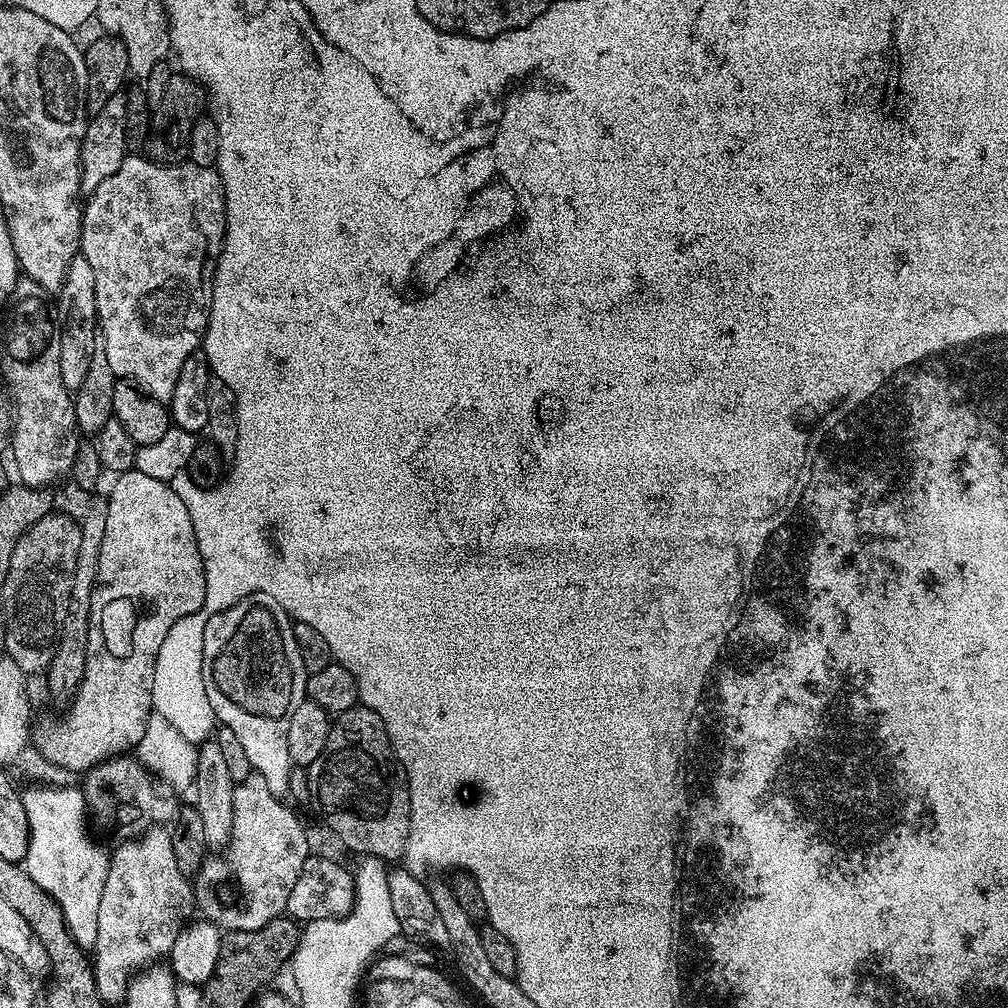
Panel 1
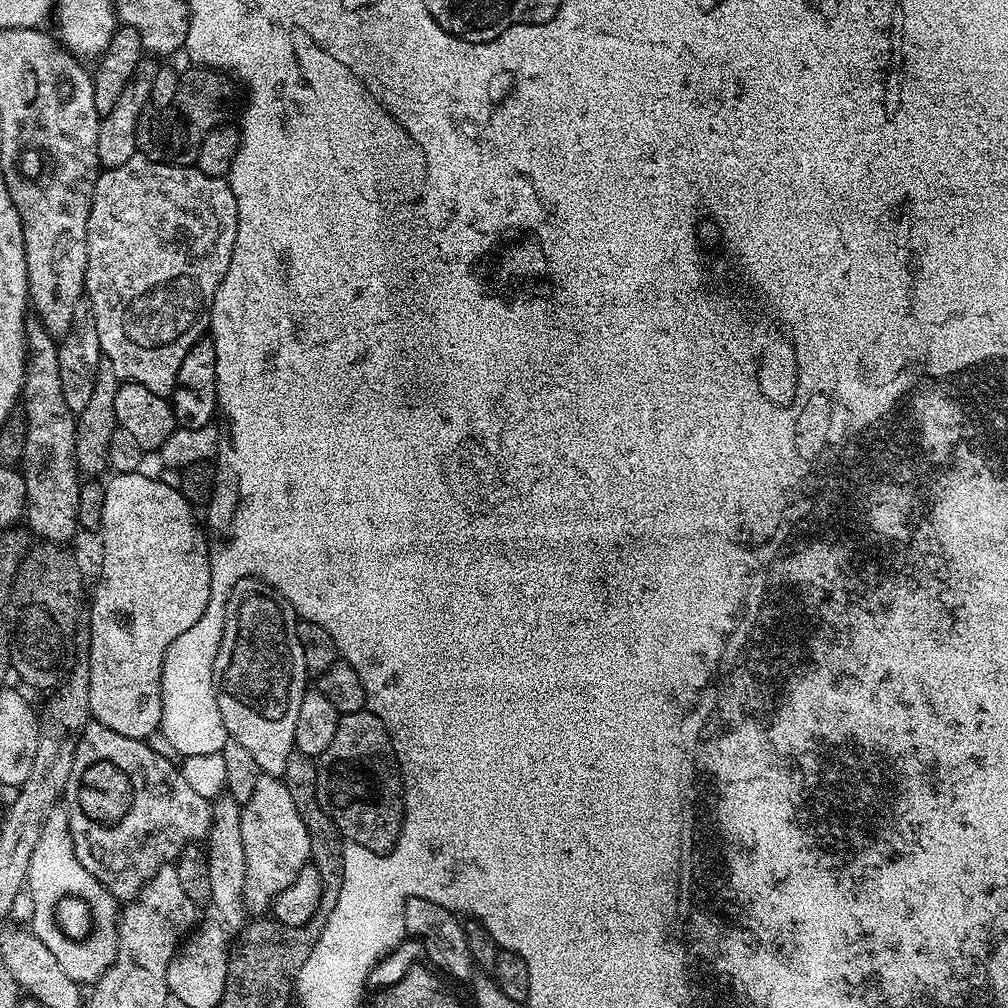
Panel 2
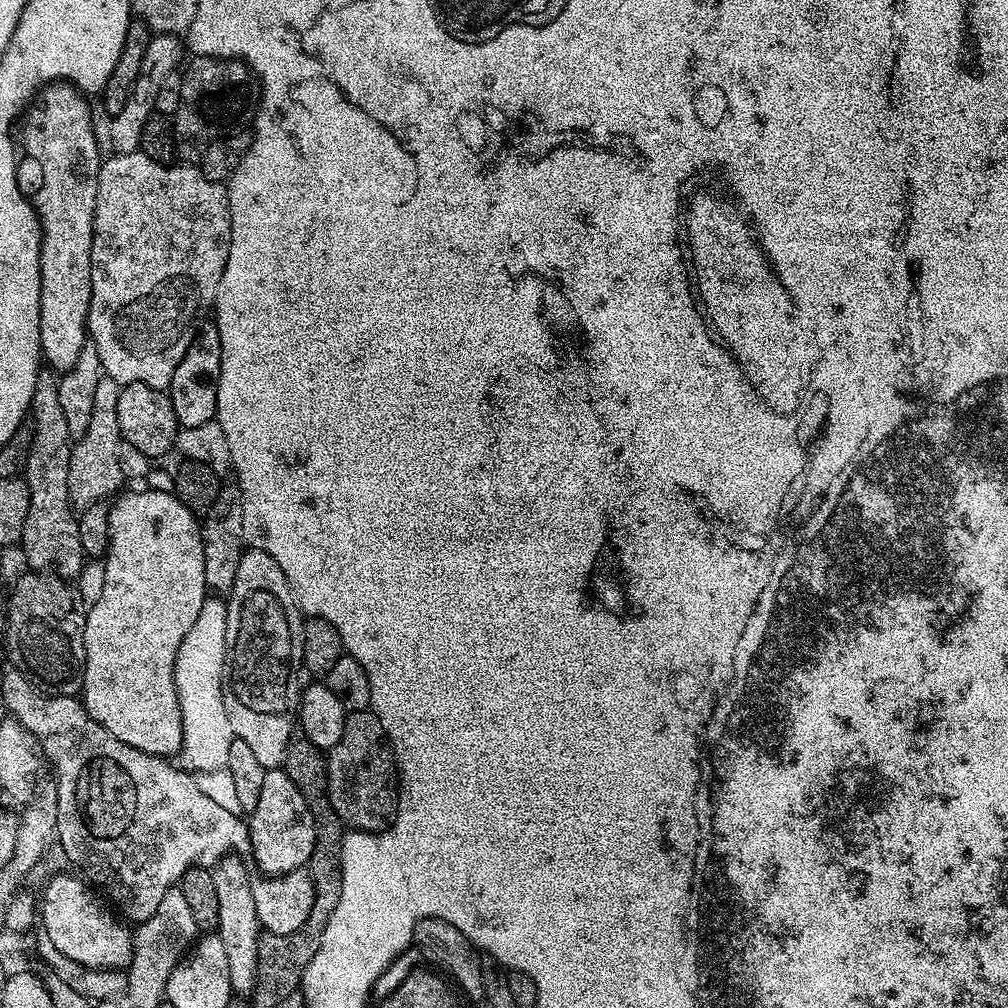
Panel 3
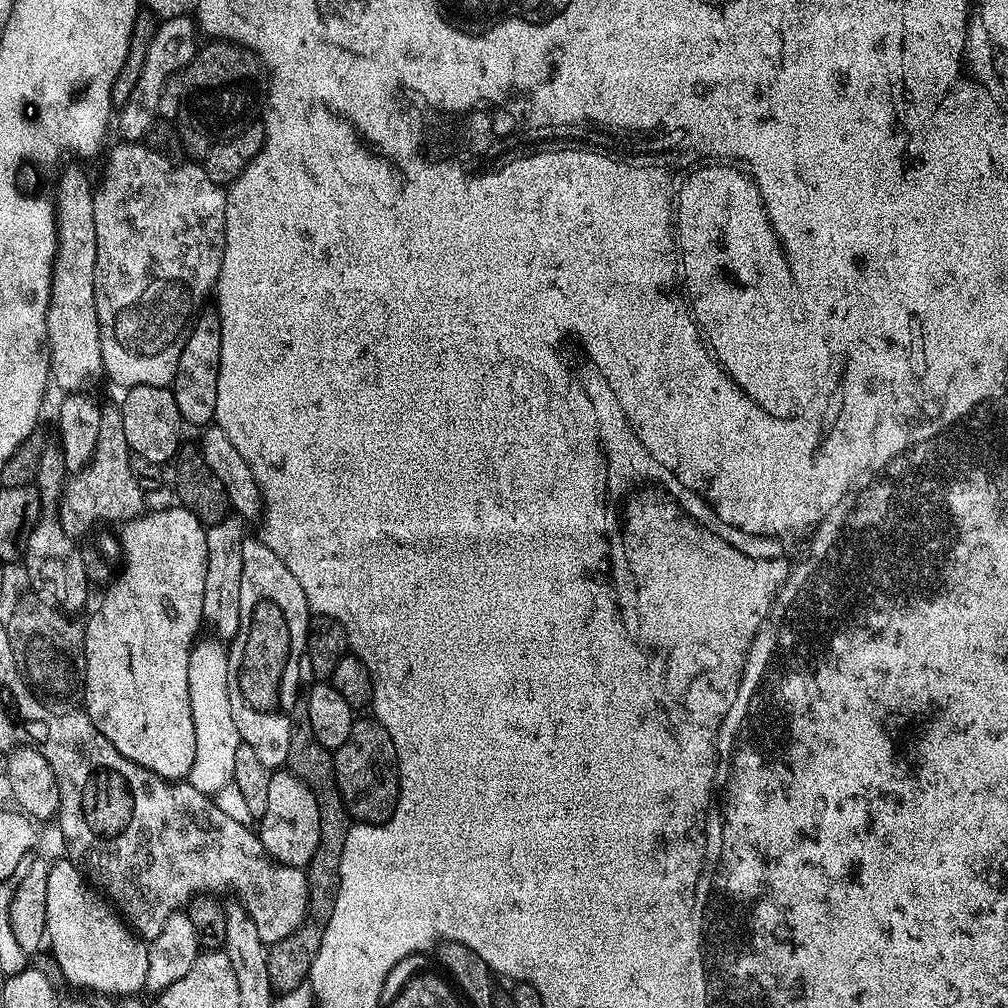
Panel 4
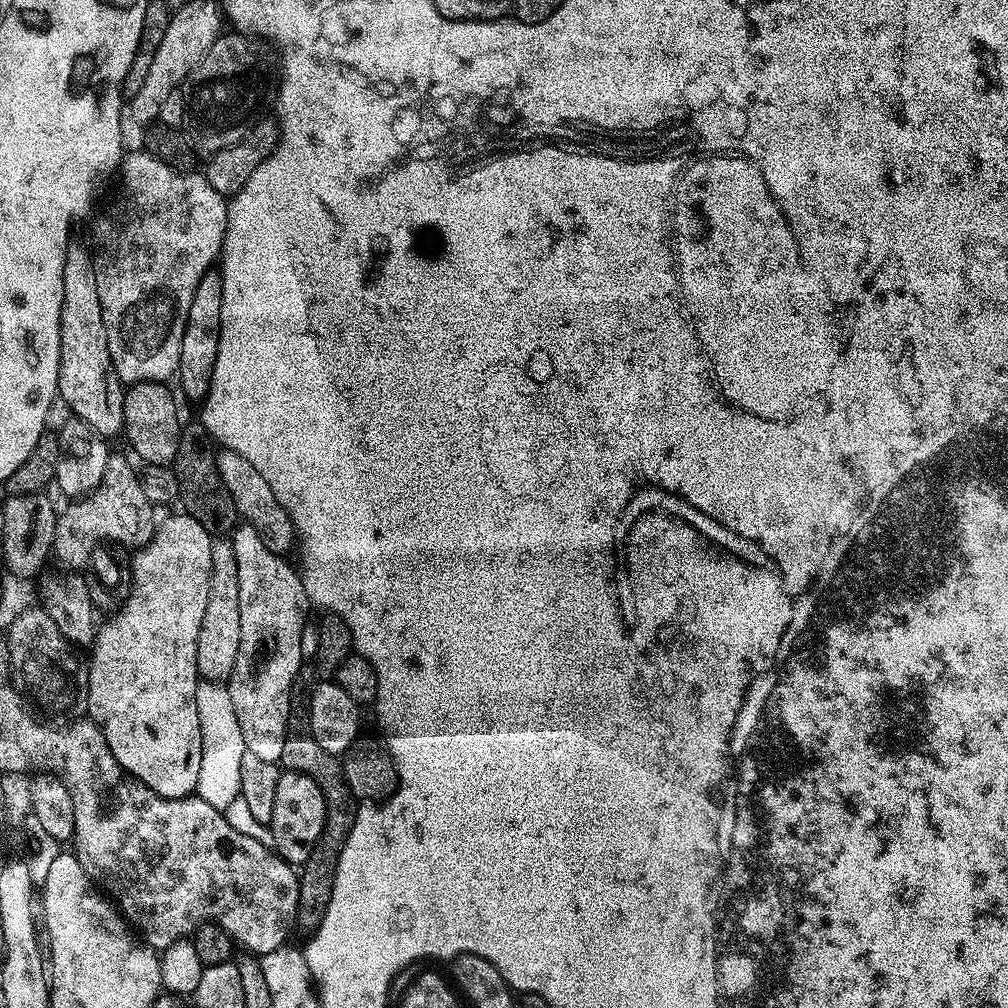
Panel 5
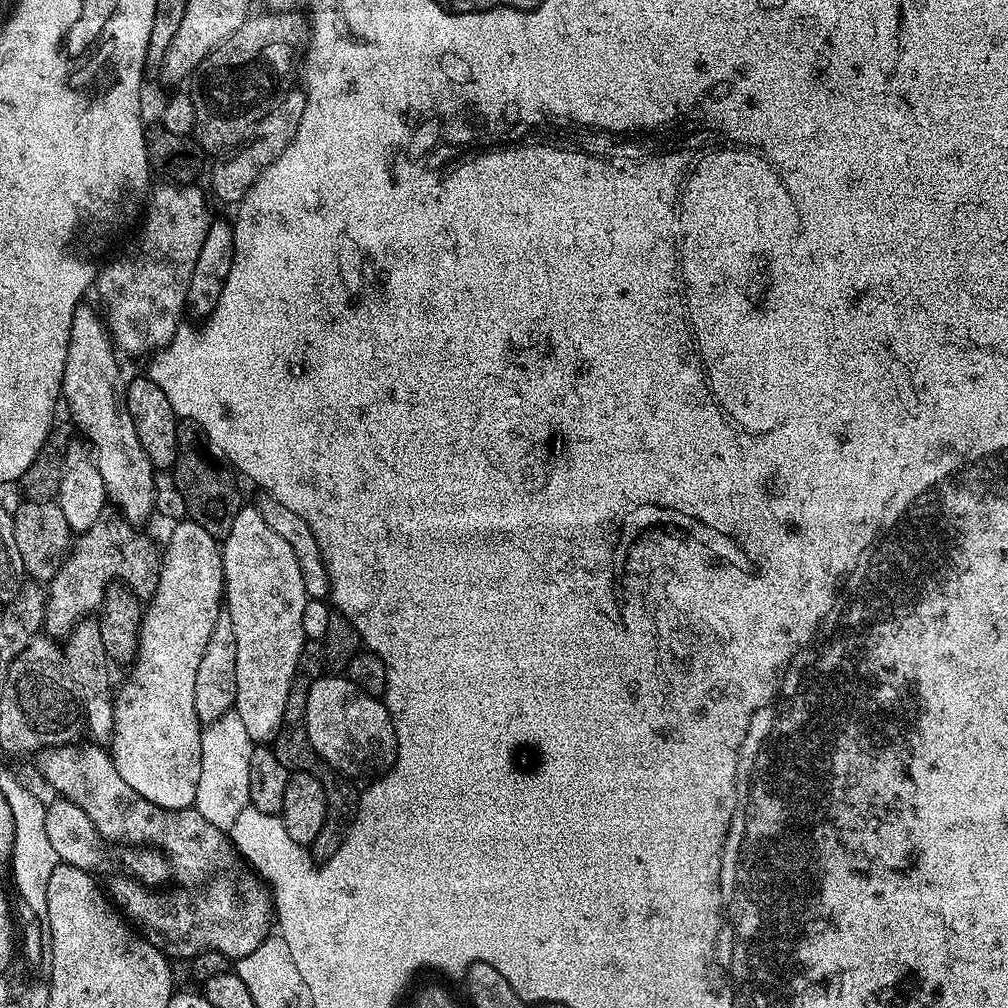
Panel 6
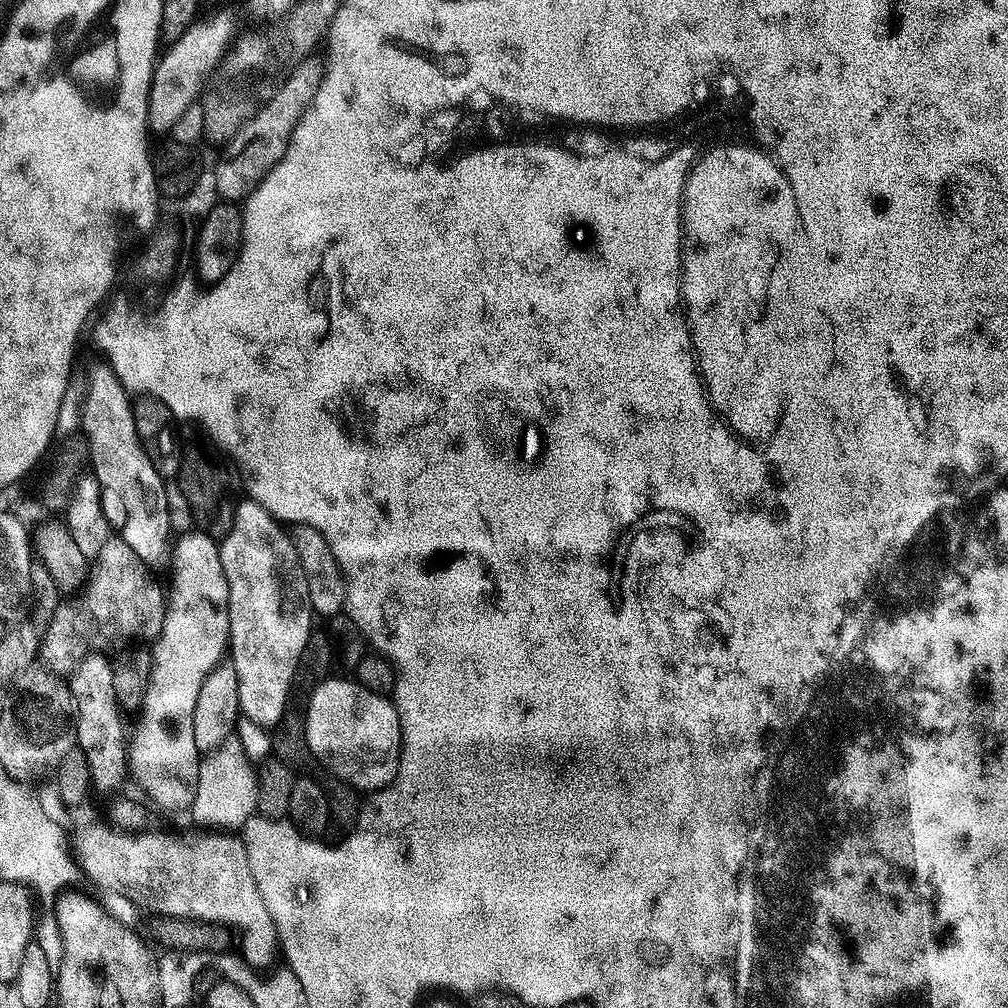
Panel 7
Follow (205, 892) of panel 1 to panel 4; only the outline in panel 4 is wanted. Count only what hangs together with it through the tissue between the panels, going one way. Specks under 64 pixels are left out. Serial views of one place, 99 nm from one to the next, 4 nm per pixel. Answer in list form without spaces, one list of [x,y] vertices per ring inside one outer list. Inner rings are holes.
[[[273,771],[266,814],[258,822],[258,835],[265,853],[277,864],[307,869],[310,858],[314,858],[314,850],[318,850],[319,833],[318,802],[310,786],[306,786],[306,782],[302,782],[293,772]]]

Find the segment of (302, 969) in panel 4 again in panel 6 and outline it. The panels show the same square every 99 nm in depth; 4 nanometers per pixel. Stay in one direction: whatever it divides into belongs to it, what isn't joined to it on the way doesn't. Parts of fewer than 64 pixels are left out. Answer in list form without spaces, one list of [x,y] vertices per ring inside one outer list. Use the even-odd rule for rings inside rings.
[[[305,643],[303,650],[300,651],[296,671],[296,677],[294,677],[290,686],[290,694],[286,698],[284,721],[280,723],[280,729],[277,730],[270,747],[272,753],[278,758],[278,762],[282,762],[282,766],[286,766],[289,770],[305,772],[314,778],[318,778],[318,782],[326,794],[328,819],[324,821],[322,830],[318,830],[318,838],[314,838],[314,842],[310,845],[310,855],[313,861],[326,862],[334,854],[338,854],[338,850],[342,846],[346,835],[345,822],[351,821],[352,817],[356,815],[358,792],[357,789],[352,789],[352,784],[348,781],[351,779],[347,775],[337,772],[335,768],[331,768],[317,754],[314,746],[310,746],[310,738],[306,734],[304,719],[306,718],[306,698],[308,697],[308,691],[310,690],[312,681],[325,671],[324,650],[319,643]]]

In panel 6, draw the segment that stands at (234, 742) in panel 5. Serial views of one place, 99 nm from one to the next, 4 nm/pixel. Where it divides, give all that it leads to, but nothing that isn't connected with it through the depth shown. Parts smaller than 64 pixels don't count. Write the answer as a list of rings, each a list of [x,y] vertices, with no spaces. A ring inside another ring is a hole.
[[[230,711],[202,731],[202,758],[195,808],[202,818],[219,829],[229,831],[242,810],[249,807],[249,766],[255,743],[246,731],[242,718]]]

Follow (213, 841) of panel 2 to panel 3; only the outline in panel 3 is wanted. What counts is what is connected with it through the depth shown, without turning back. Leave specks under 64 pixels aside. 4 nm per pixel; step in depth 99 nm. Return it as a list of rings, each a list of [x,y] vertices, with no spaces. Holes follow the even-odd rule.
[[[225,858],[211,869],[214,887],[218,894],[218,926],[216,932],[226,946],[226,958],[230,962],[230,986],[237,997],[251,997],[256,991],[258,970],[258,942],[262,935],[258,910],[254,906],[253,877],[248,877],[248,868],[240,860]]]

